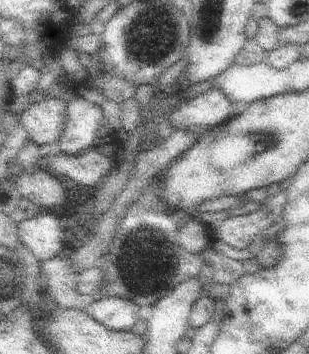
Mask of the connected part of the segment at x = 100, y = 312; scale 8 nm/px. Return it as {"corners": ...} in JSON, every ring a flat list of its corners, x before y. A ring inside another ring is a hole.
{"corners":[[114,295,94,297,86,305,84,313,88,313,88,317,92,317,104,329,116,331,116,333,126,333,140,321,138,305]]}

